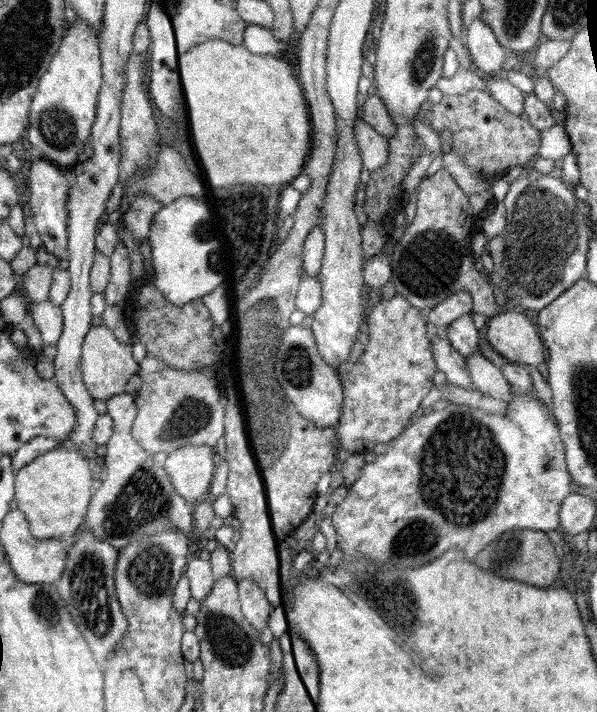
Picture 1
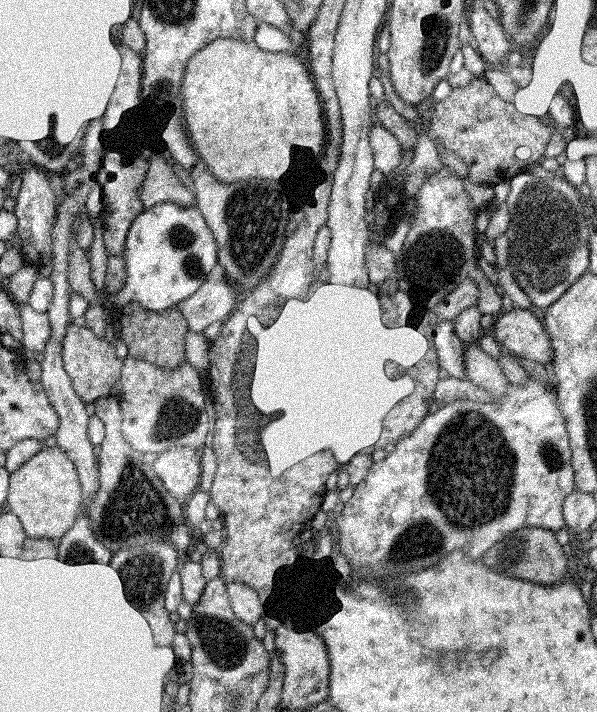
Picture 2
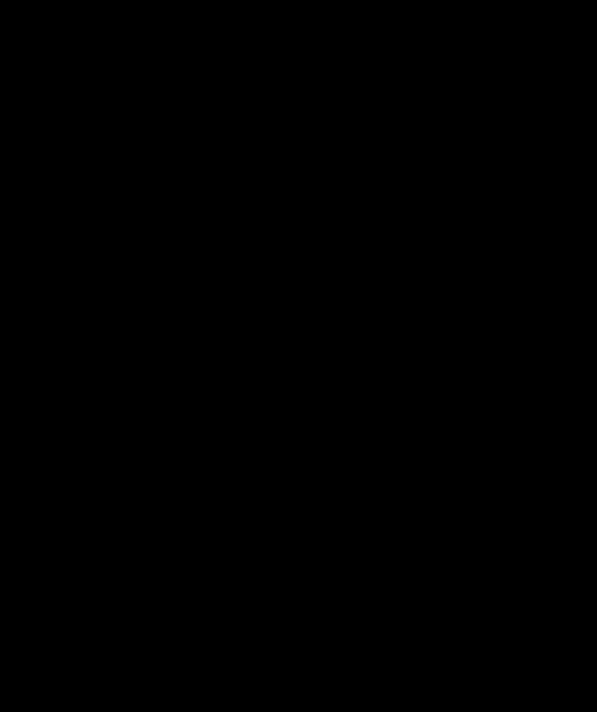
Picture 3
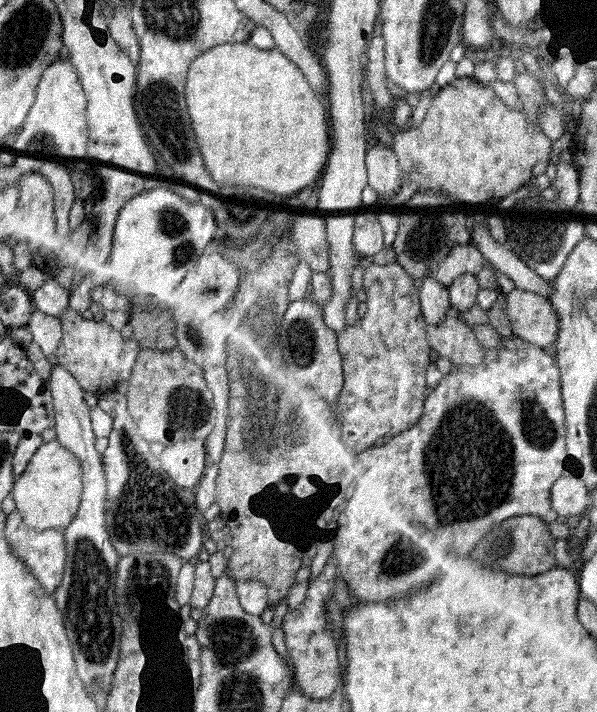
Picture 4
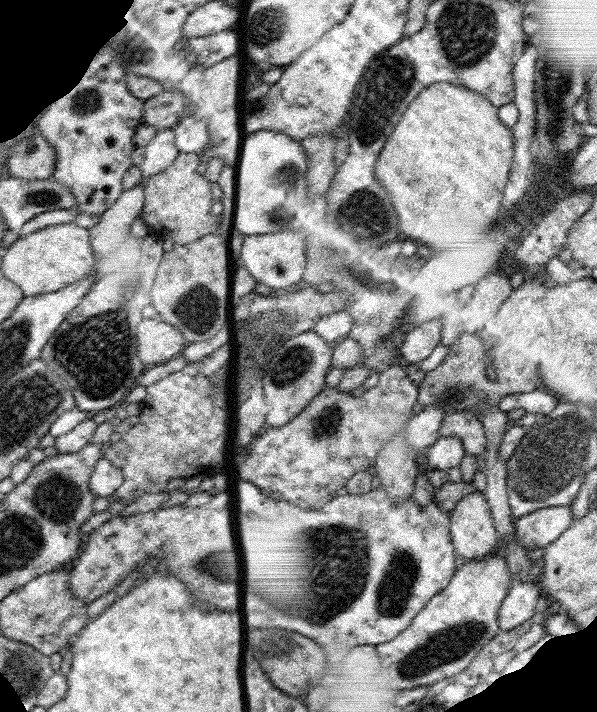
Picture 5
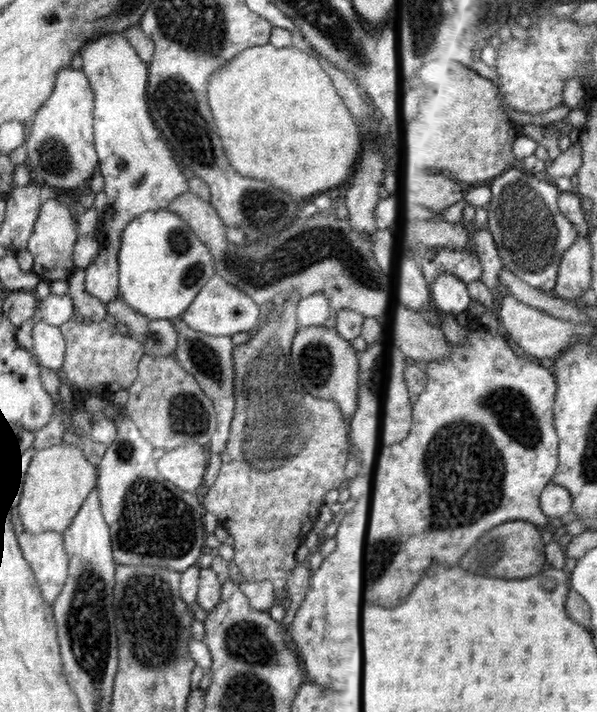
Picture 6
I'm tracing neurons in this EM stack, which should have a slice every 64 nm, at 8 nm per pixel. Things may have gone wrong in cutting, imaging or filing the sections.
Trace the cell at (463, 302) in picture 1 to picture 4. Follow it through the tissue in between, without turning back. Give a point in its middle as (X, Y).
(467, 259)

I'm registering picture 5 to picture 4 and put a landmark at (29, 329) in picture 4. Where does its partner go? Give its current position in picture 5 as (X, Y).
(152, 138)

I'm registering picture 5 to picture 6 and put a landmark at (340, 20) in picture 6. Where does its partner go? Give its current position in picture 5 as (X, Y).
(565, 146)

